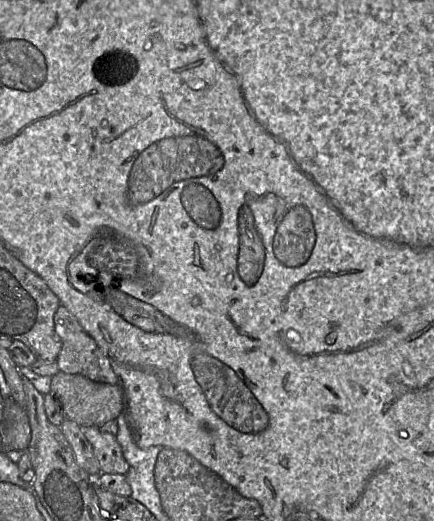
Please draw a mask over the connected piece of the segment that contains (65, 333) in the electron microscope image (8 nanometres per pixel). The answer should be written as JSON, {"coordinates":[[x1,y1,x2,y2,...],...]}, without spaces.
{"coordinates":[[62,305,54,315,54,325,62,343,56,360,61,372,80,374,96,382,118,385,118,377,108,358,76,317]]}

